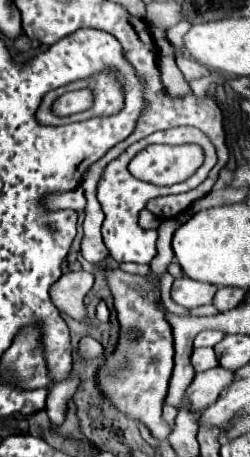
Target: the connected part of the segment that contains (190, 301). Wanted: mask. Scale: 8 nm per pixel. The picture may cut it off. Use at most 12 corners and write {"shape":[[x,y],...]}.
{"shape":[[191,278],[173,282],[171,298],[183,308],[211,304],[217,286]]}

